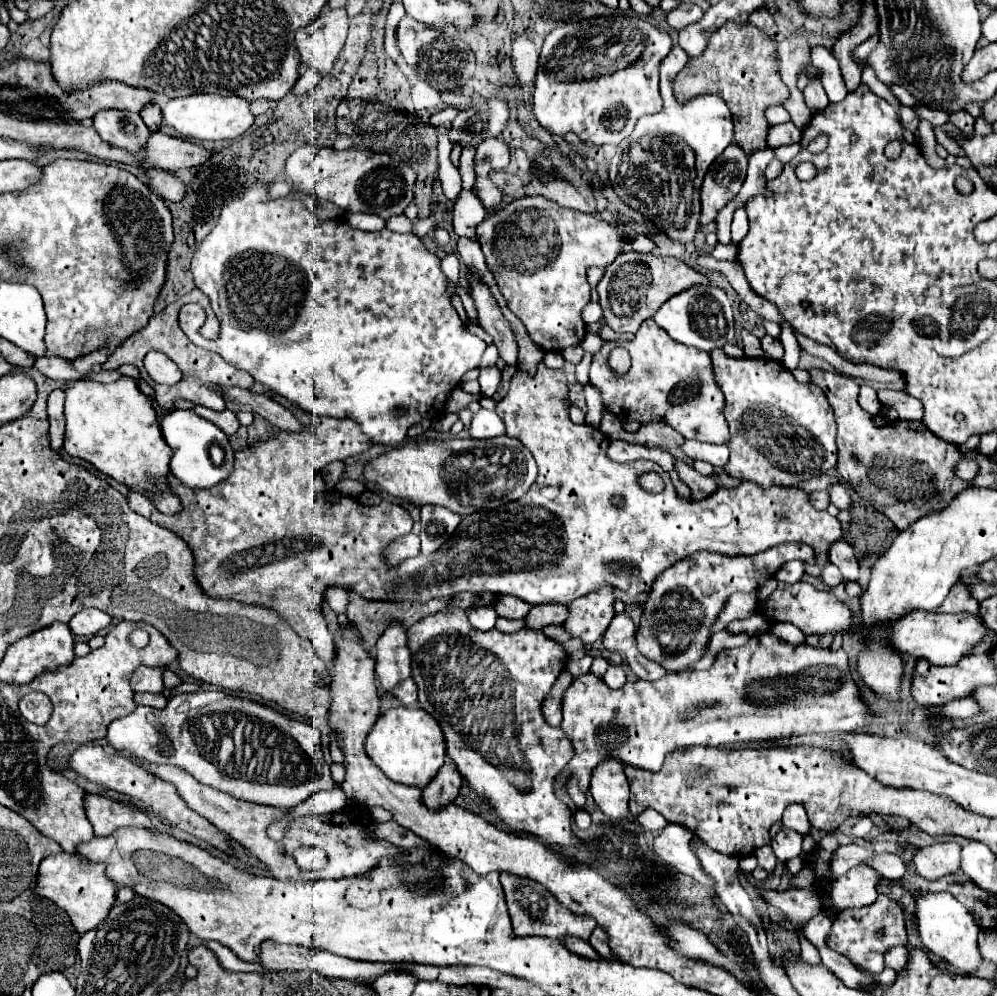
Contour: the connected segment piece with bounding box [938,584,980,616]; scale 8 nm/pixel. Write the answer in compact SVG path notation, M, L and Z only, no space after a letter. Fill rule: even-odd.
M956 584L946 600L938 606L938 612L970 612L970 614L980 614L978 612L978 600L974 600L964 584Z

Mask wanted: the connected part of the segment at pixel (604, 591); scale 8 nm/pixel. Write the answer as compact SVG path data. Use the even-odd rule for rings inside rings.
M604 586L598 590L592 590L590 594L570 602L568 608L568 618L564 620L562 628L574 636L580 638L586 646L594 644L600 640L614 618L614 588Z

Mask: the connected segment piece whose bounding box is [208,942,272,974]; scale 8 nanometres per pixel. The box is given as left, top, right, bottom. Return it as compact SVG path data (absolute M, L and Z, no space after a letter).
M208 942L208 948L218 956L222 968L226 968L226 970L230 970L230 972L260 972L260 974L272 972L272 970L268 970L268 968L264 968L264 966L260 966L260 964L246 964L246 962L240 962L228 948L222 948L220 944Z

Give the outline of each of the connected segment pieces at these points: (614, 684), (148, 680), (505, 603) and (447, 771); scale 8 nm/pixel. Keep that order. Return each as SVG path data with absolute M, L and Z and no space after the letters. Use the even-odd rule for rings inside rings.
M610 666L608 670L606 670L606 674L604 674L604 678L602 678L610 688L622 688L624 684L626 684L626 674L624 674L624 670L620 668L620 666Z
M136 668L136 672L130 678L130 686L134 692L154 692L162 694L164 684L162 684L162 672L164 668Z
M502 596L498 600L498 604L494 606L496 612L504 618L524 618L524 614L532 608L530 604L526 604L524 600L516 600L512 596Z
M446 762L438 776L422 790L422 800L426 800L426 806L440 808L440 804L452 802L458 796L458 790L462 786L462 776L458 768L452 762Z

